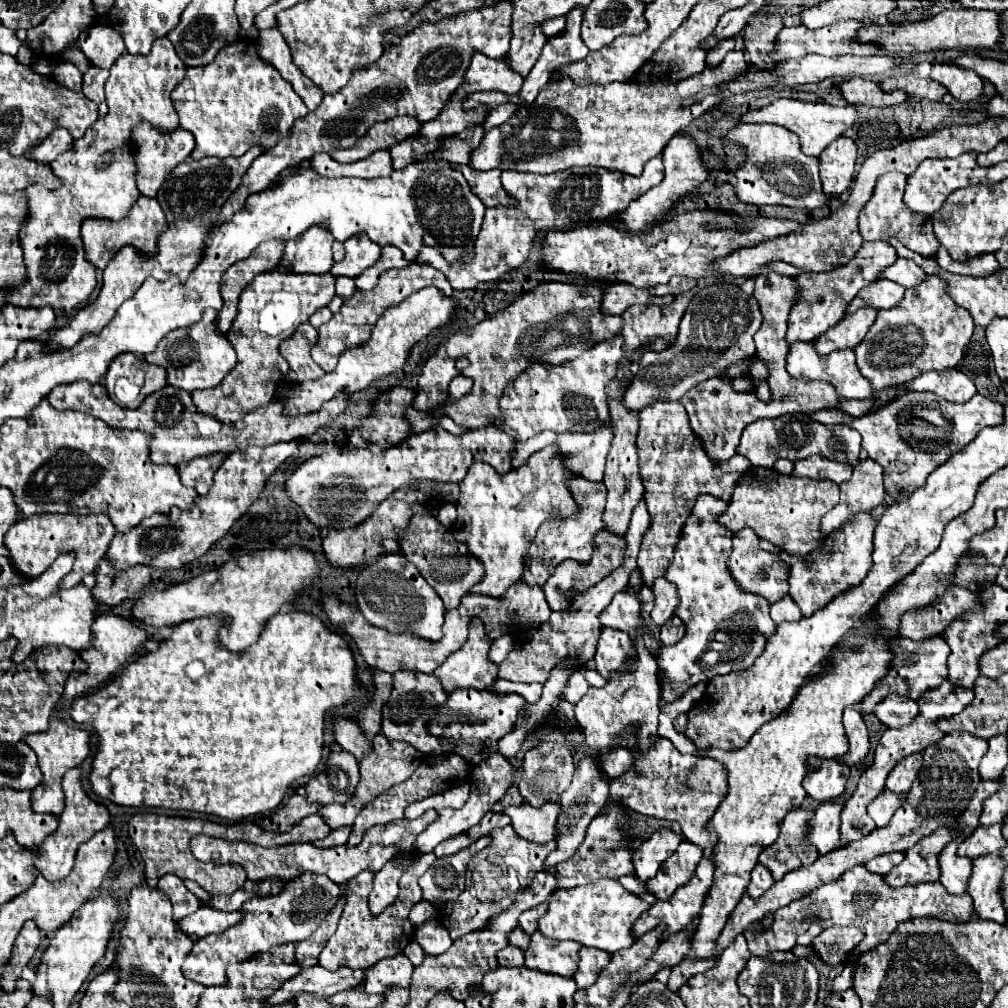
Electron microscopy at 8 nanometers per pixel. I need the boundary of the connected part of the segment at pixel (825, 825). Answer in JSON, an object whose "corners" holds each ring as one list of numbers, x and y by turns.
{"corners":[[829,801,829,803,821,803,815,809,815,819,809,825,807,837,809,837,809,843,813,843,821,855,841,847,839,825,841,825,843,807,845,807,845,803]]}

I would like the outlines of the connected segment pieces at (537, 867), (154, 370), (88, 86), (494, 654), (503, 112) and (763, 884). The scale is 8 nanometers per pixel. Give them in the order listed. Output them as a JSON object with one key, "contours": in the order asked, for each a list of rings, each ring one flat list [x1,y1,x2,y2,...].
{"contours":[[[511,825,491,833,493,841,487,849,477,853,477,859,487,859,489,863,505,863,517,871,521,889,529,885,533,875,543,869,543,861,555,849,555,841,531,843,521,839]],[[117,355,105,375,103,385,117,405,135,409,147,395,165,387,167,381,163,367,149,365,145,359,135,355]],[[89,67,89,71,83,75,83,93,99,105,99,115,103,117,107,113,107,103,105,103,105,91,103,91,103,69,99,67]],[[503,635,503,637,499,637,499,639,493,641,493,647,489,649,489,655,499,665,509,655,511,647,513,647,513,639,509,635]],[[509,103,493,109,491,115,485,119,485,131,493,129,493,127,497,127,497,125,501,125,501,123,505,123,515,111,517,111,517,107,515,107,515,105,509,105]],[[757,865,757,867,753,869,753,873,751,873,751,881,749,881,749,885,747,885,747,893,749,893,753,899,757,899,757,897,761,897,773,883,775,883,775,881,773,881,773,877,771,877,771,871,769,871,765,865]]]}

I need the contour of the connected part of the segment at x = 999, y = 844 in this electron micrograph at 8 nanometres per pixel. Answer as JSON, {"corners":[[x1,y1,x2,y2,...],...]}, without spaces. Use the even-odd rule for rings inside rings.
{"corners":[[979,825,975,833,959,845,959,853,971,859,977,859,981,855,999,851,1003,847,1005,847,1005,839,1001,835,1001,825,991,825,991,827]]}

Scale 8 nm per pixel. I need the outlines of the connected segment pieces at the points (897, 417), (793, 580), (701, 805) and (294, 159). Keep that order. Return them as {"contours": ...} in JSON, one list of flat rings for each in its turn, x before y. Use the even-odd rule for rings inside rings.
{"contours":[[[909,393,891,401,877,413,863,417,849,417,837,409,821,409,809,413,825,425,849,425,863,437,863,449,883,467,885,491,893,501,907,499,925,485,925,479,949,459,953,453,961,451,983,427,999,425,1003,421,1003,407,985,399,983,395,973,395,963,405,949,403,933,393]],[[859,513,855,521,847,523,843,529,835,531,829,537,829,543,821,551,809,555,809,559,801,559,797,555,781,551,781,559,789,565,789,595,799,605,803,617,813,615,831,603,837,595,857,587,871,569,871,553,873,553,873,531,875,519,869,513]],[[657,737,653,747,649,747,649,751,645,751,637,763,633,763,633,771,629,771,629,775,623,775,609,785,613,801,647,817,677,821,685,839,705,849,705,853,713,851,713,843,717,841,713,831,705,831,705,823,709,823,709,819,715,815,721,799,727,795,727,789,727,771,723,763,683,755,669,739,663,737]],[[503,1,495,7,483,7,481,11,441,19,439,23,423,23,403,37,397,47,387,49,375,65,369,69,357,69,341,91,325,95,317,111,297,119,291,135,281,145,273,147,273,151,261,153,251,163,239,189,225,201,217,223,213,225,227,223,235,211,241,211,251,193,265,191,265,187,279,179,281,171,309,161,315,153,331,153,335,149,353,147,377,121,385,121,395,115,409,115,419,121,435,119,461,87,471,57,477,51,493,59,507,55,511,39,511,11,511,1]]]}

